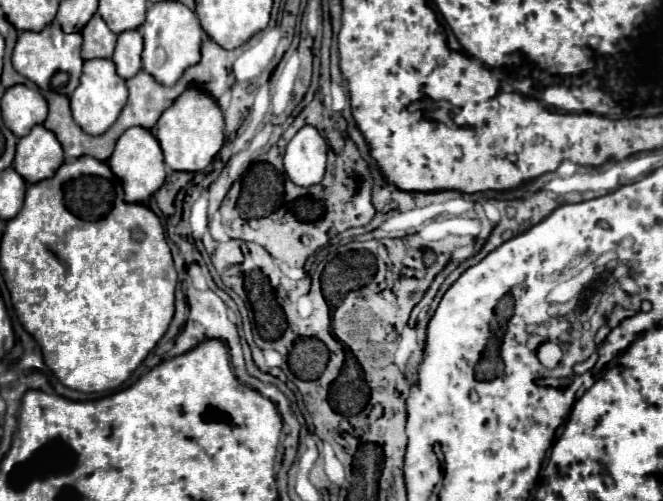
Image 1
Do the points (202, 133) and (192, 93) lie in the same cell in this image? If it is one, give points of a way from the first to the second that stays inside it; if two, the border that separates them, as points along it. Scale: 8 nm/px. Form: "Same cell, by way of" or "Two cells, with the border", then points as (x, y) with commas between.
Same cell, by way of (205, 126)

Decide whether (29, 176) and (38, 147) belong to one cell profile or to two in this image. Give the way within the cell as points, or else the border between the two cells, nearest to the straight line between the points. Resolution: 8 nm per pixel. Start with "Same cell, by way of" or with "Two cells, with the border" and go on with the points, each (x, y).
Same cell, by way of (34, 162)

